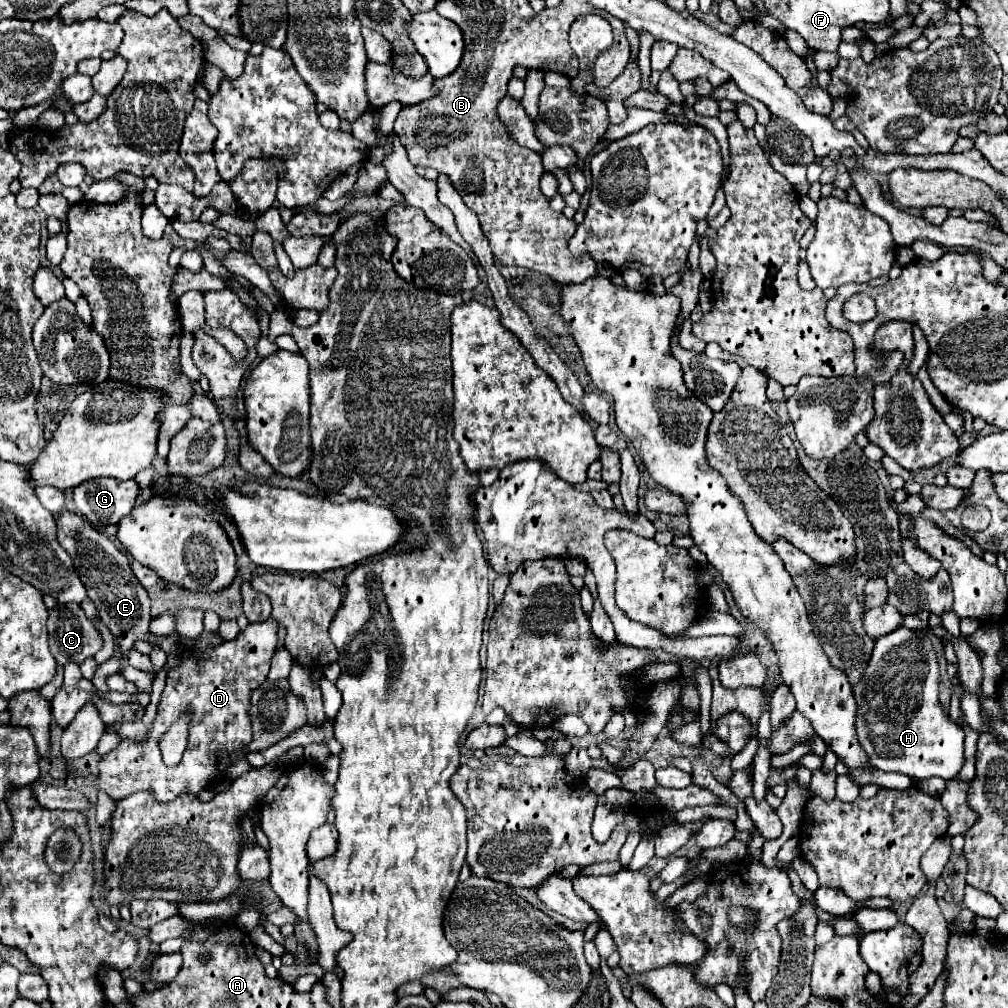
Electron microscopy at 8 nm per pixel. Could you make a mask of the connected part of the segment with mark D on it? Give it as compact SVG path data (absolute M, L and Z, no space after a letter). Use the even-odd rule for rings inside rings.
M266 619L262 623L250 623L238 633L236 639L224 641L214 649L198 651L178 645L174 653L168 653L168 661L164 665L166 687L158 703L156 719L152 721L142 743L122 739L116 749L102 755L98 763L96 789L116 801L126 799L136 791L152 791L154 799L168 803L184 793L198 795L206 789L206 785L220 781L226 767L230 767L234 759L246 757L244 747L252 739L248 719L250 693L268 677L270 659L278 641L276 629L278 623L274 619ZM186 713L192 715L188 727L188 747L182 761L174 769L166 769L158 741L168 731L168 725Z

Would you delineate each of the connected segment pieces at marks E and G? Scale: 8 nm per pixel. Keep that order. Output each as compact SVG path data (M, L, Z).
M62 511L62 515L56 515L58 525L58 543L66 549L66 553L72 557L74 569L82 581L82 585L88 591L88 597L94 601L98 615L102 623L110 629L110 633L118 639L118 645L122 653L128 653L134 645L134 641L158 641L150 635L150 599L146 589L138 583L134 577L128 557L124 551L120 551L108 535L92 529L80 515L72 511Z
M114 477L90 479L74 487L74 503L82 517L86 517L96 527L106 527L118 523L124 515L134 509L138 495L136 481L120 481Z

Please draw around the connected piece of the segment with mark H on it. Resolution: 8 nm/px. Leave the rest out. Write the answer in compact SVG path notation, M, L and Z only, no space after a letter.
M898 627L898 631L892 631L890 635L882 635L876 639L874 643L874 651L872 651L872 657L870 657L870 663L866 667L866 671L862 673L862 679L858 681L858 685L854 685L854 699L856 699L856 705L858 705L858 711L856 711L856 731L858 731L858 739L860 739L860 745L862 749L868 753L870 757L870 763L872 767L876 769L882 769L882 771L896 771L896 773L904 773L908 777L912 777L914 781L922 781L922 779L930 779L930 777L942 777L942 779L954 779L962 765L964 765L964 731L960 725L956 725L942 709L940 705L940 699L938 699L938 691L940 691L940 669L938 669L938 657L936 657L936 651L934 651L934 643L922 635L920 631L914 631L914 629L906 629L906 627Z

